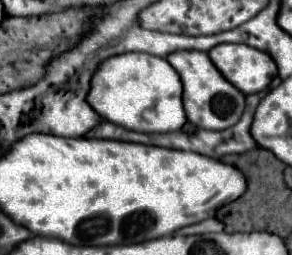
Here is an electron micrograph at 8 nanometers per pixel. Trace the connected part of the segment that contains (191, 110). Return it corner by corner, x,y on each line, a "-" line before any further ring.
180,51
168,57
172,67
178,71
182,85
184,85
184,109
186,117
192,125
212,125
212,131
228,129
234,123
238,123
242,111
244,111
244,93
240,93
230,81
224,79
224,75
212,65
212,61
206,57
206,53
200,51

